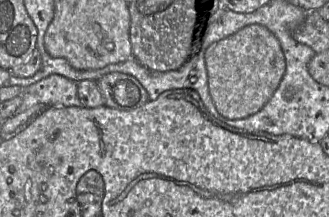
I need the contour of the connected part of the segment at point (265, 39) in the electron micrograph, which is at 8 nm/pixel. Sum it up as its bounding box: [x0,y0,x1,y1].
[205,24,286,124]

